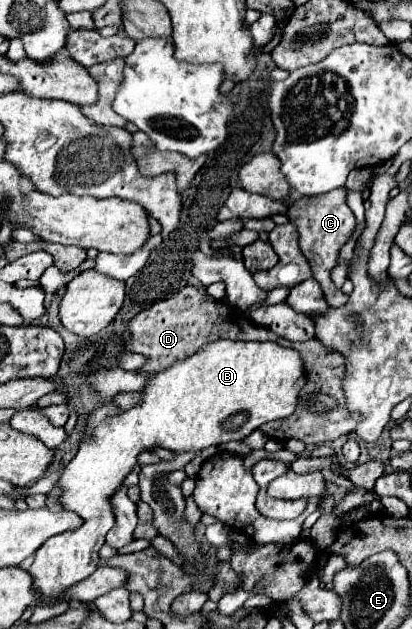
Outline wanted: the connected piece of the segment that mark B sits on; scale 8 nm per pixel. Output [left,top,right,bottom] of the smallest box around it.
[29,339,305,605]

